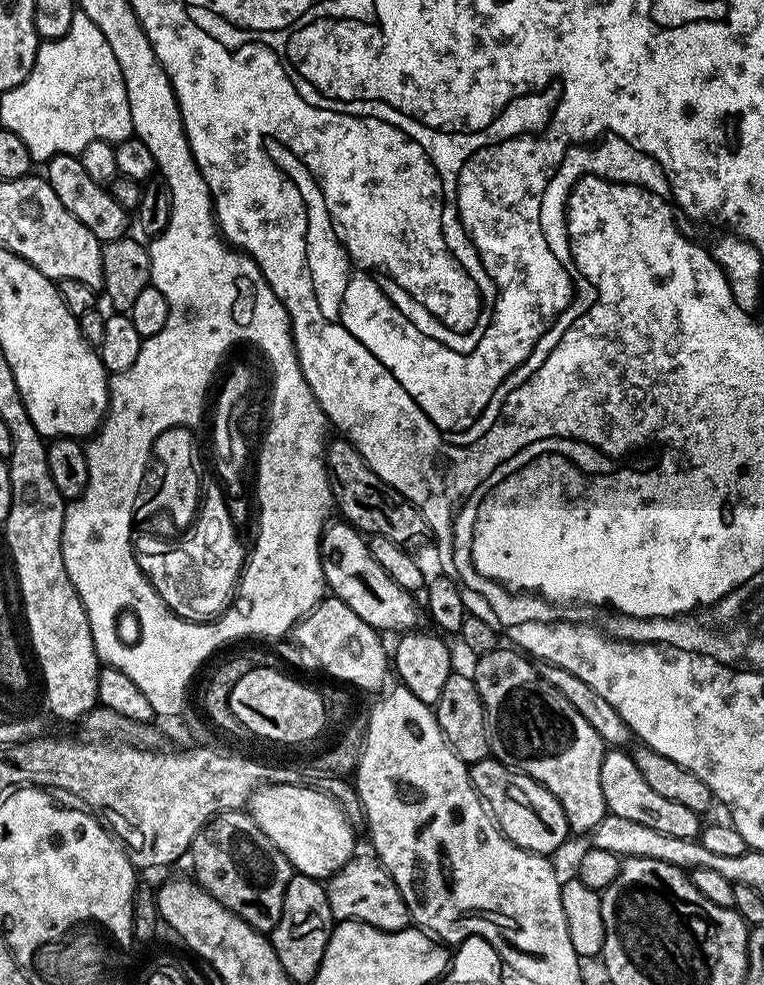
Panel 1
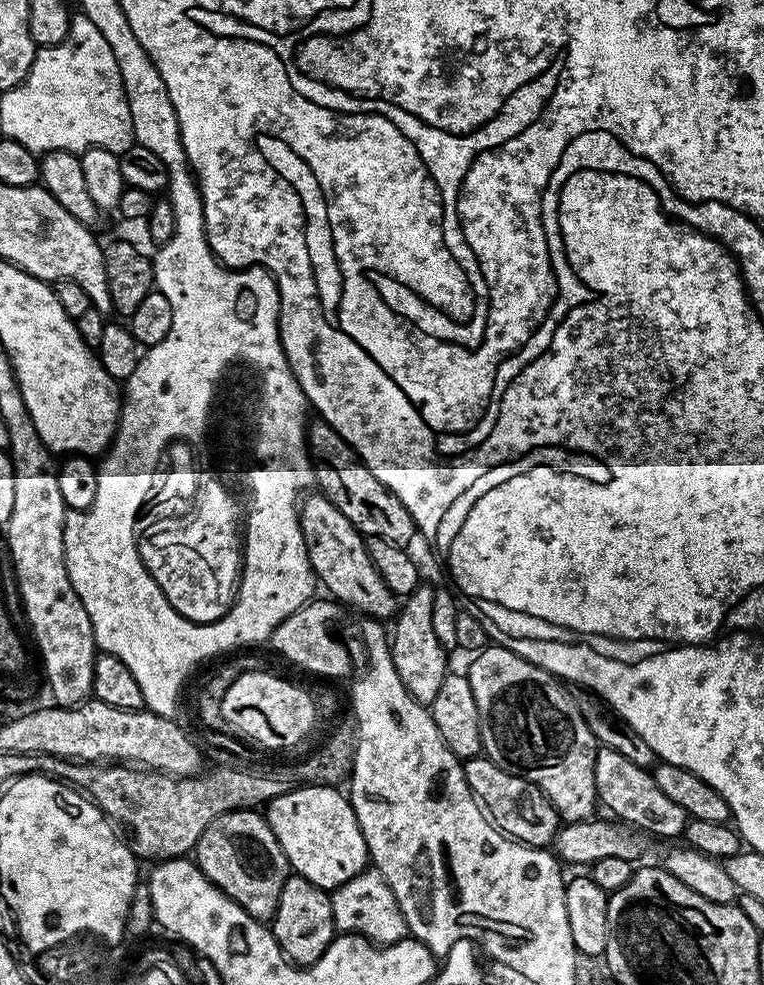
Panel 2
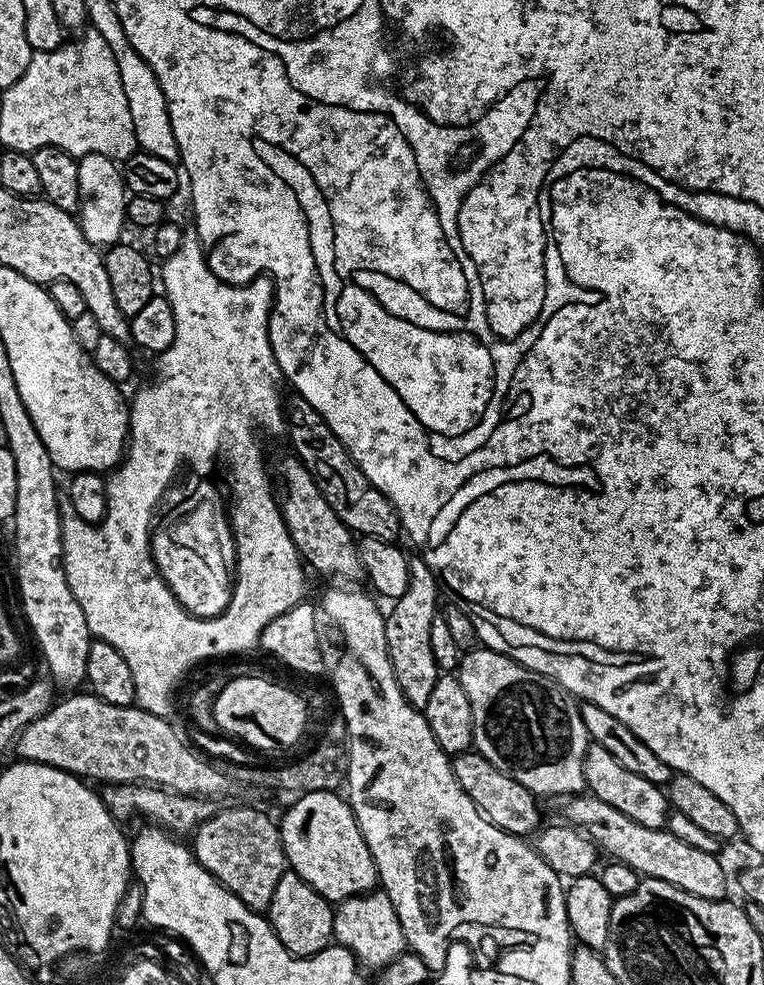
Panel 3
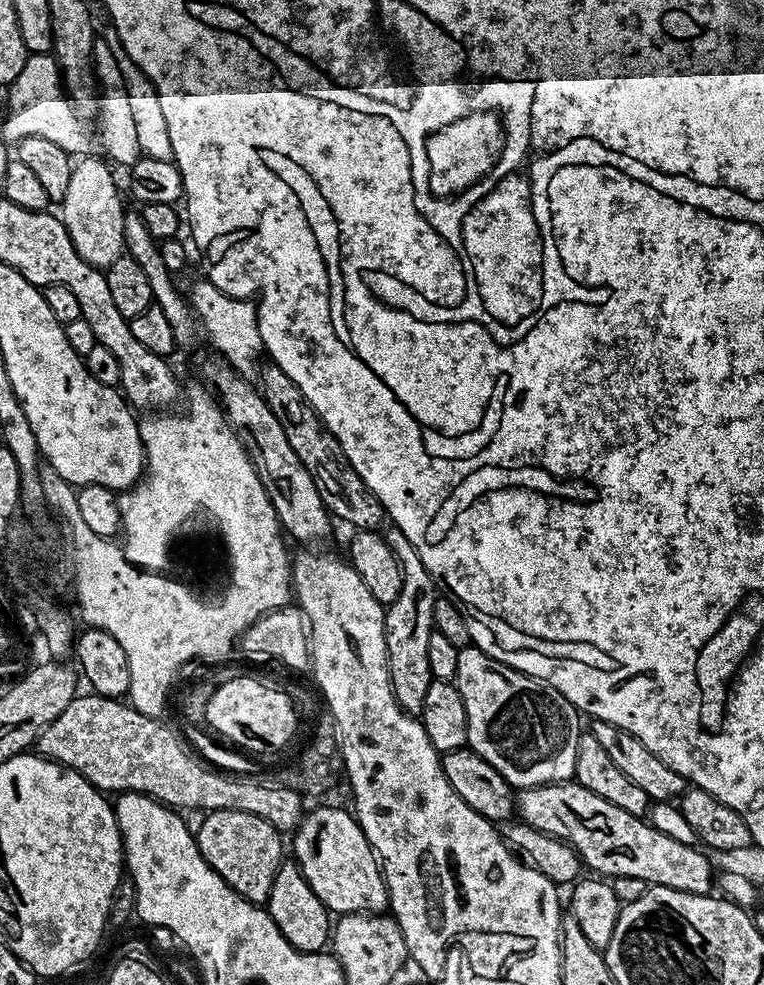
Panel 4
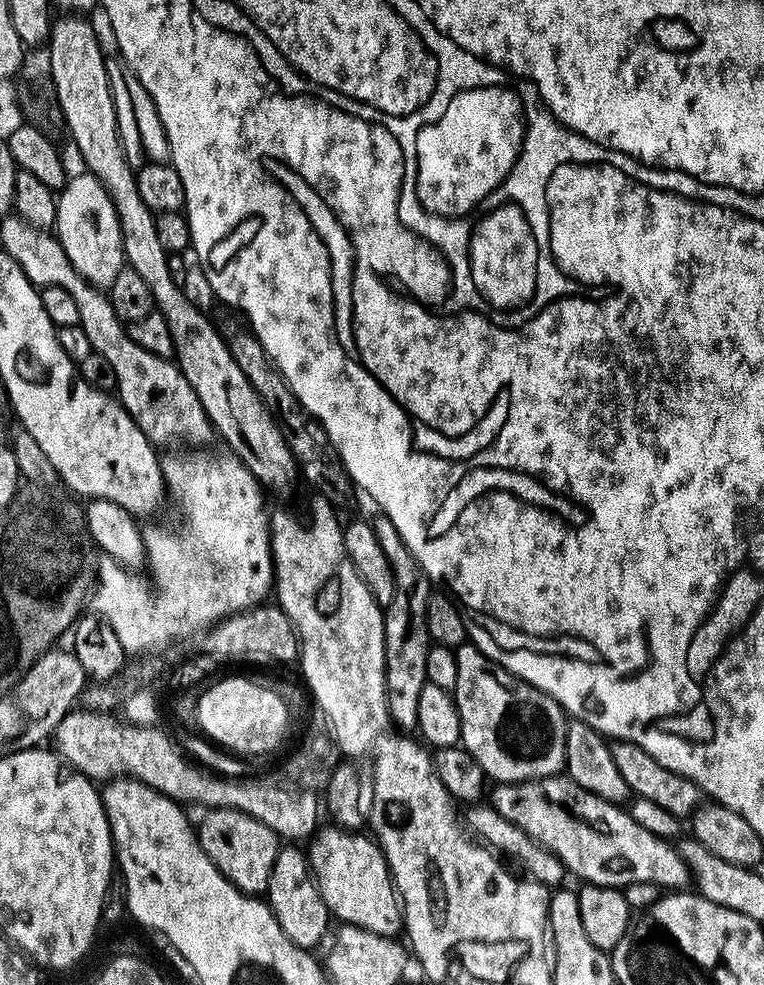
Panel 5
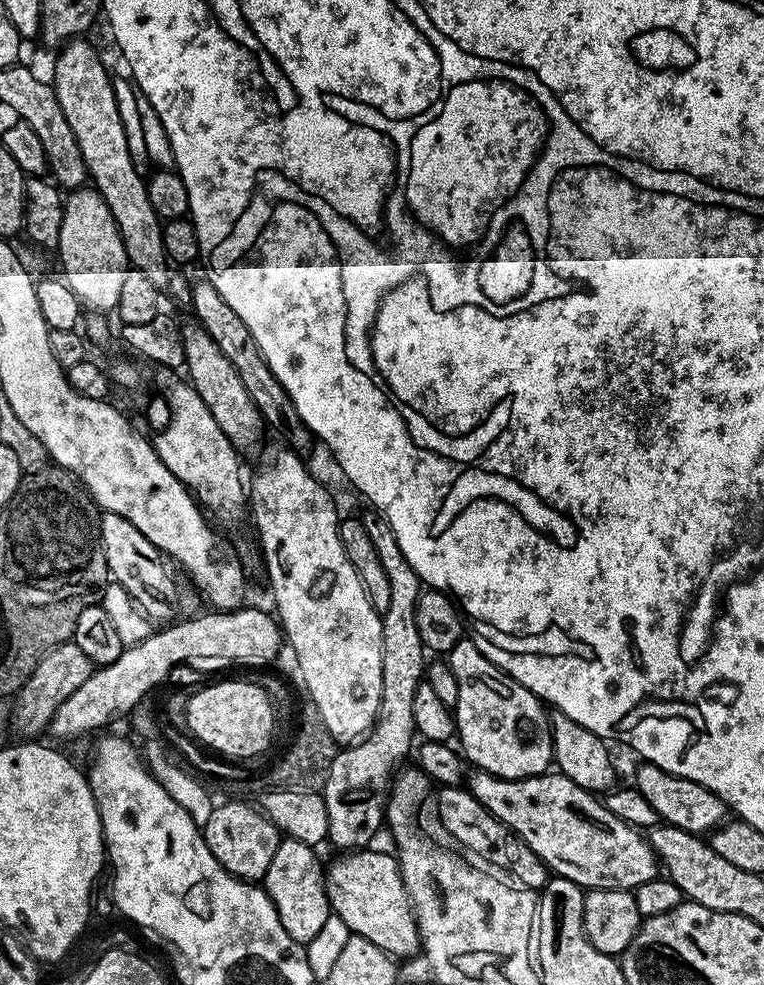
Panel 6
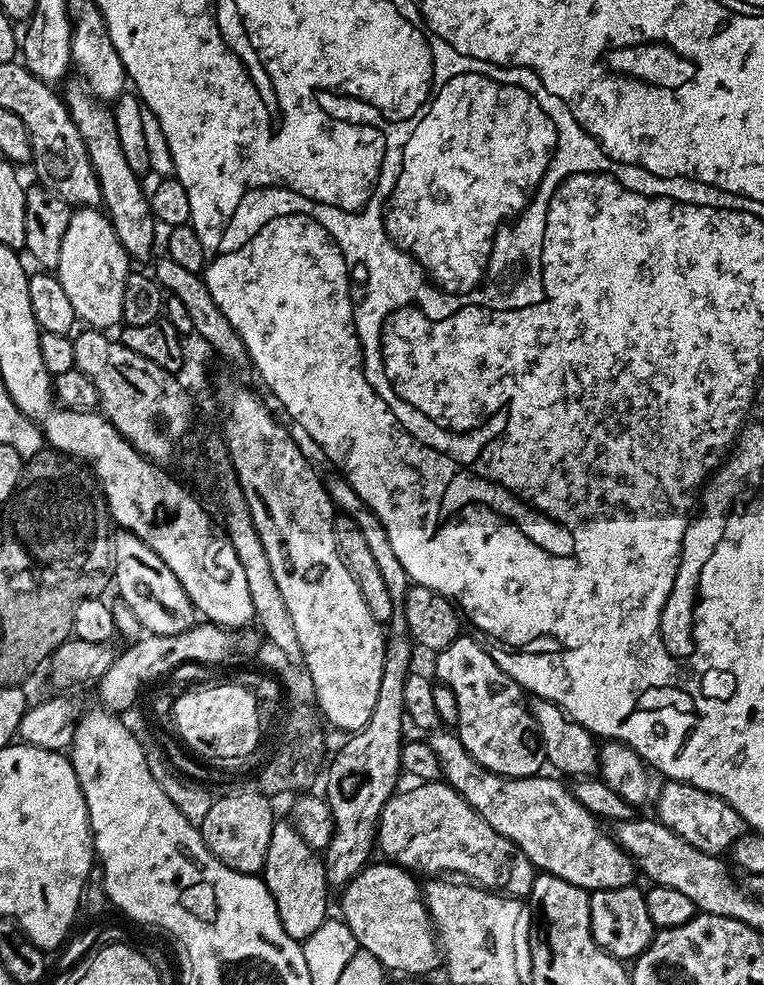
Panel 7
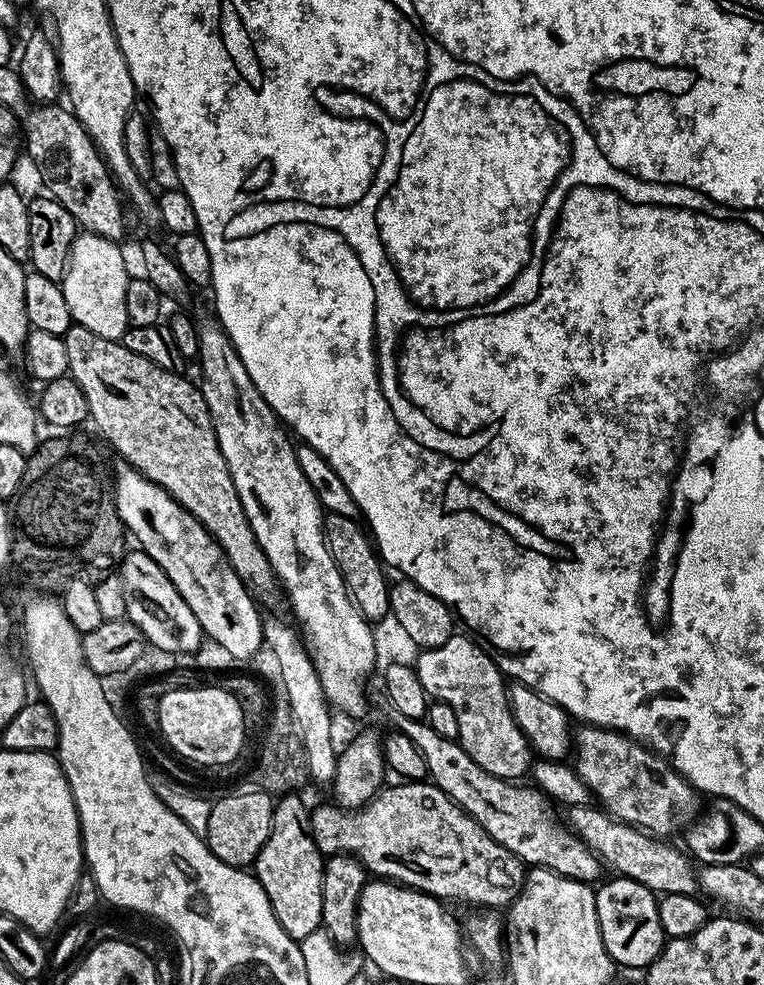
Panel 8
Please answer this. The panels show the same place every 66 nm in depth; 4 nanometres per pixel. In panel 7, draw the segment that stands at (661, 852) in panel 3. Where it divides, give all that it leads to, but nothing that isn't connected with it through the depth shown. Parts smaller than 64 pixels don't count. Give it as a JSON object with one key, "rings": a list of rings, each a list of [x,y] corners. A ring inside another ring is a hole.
{"rings":[[[437,730],[427,733],[427,744],[432,747],[434,754],[440,763],[443,783],[450,785],[498,834],[510,838],[530,858],[532,867],[541,873],[549,876],[557,876],[574,886],[585,890],[599,890],[602,888],[627,888],[633,883],[632,880],[638,876],[638,869],[632,863],[632,857],[616,843],[611,835],[603,832],[601,821],[593,816],[578,798],[574,798],[571,787],[563,779],[551,780],[545,774],[534,776],[521,776],[513,778],[511,776],[499,776],[497,772],[491,772],[489,768],[484,768],[470,753],[465,750],[460,741],[459,735],[452,730]]]}

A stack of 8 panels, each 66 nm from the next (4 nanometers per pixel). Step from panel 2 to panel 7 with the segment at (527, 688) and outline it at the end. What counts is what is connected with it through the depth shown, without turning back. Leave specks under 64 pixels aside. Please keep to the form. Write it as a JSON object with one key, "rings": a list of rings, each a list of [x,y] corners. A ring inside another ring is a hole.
{"rings":[[[462,634],[450,646],[435,653],[435,679],[445,684],[458,698],[458,722],[455,727],[462,746],[484,768],[499,776],[534,776],[541,771],[542,756],[538,751],[536,726],[529,705],[524,704],[526,693],[482,650],[471,635]]]}

